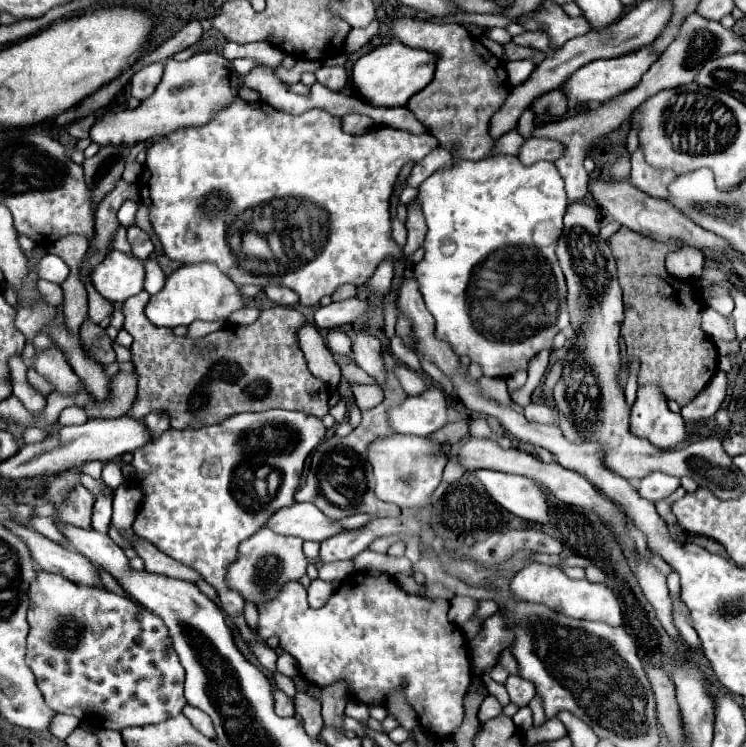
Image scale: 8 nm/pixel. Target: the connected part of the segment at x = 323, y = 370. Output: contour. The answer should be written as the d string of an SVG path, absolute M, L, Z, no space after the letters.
M305 322L305 326L299 328L297 338L299 338L299 348L303 350L303 354L307 358L311 374L315 378L323 380L331 390L335 390L341 380L341 372L339 372L337 362L333 360L331 350L327 348L327 342L321 336L321 332L313 324Z

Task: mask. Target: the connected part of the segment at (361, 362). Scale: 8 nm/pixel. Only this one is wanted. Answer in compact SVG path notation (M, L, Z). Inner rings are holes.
M357 332L353 336L353 358L355 364L363 368L369 376L373 376L381 388L385 386L387 370L383 366L383 348L375 336L367 332Z

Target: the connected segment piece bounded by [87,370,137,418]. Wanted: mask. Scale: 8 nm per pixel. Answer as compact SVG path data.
M119 372L113 378L111 396L105 402L93 402L87 410L91 410L93 418L117 418L125 416L133 404L137 394L137 372Z

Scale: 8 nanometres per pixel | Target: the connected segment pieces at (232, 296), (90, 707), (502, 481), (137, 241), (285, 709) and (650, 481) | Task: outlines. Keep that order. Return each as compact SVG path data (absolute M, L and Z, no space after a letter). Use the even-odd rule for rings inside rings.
M201 262L181 266L175 272L171 272L165 280L163 290L151 296L145 308L145 316L155 326L175 328L175 326L189 326L195 320L227 320L229 314L239 310L243 304L245 302L239 294L239 288L223 272L219 272L215 264Z
M49 572L37 574L37 582L29 588L29 602L27 620L31 630L27 636L27 666L33 670L37 686L51 710L77 716L83 724L111 730L121 730L113 726L157 724L181 714L185 706L185 670L173 650L167 626L159 616L105 588L77 586Z
M477 470L475 474L483 482L491 498L511 514L539 524L545 524L549 520L545 494L533 480L495 470Z
M137 226L127 228L127 238L129 238L129 244L133 248L135 258L139 258L139 260L147 260L149 254L155 250L155 246L151 242L151 236Z
M273 690L273 698L275 698L275 712L279 716L291 716L291 712L293 712L291 698L287 694L283 694L281 690Z
M653 472L641 480L639 494L651 502L657 502L657 500L663 500L669 494L673 494L677 488L679 488L679 478L667 476L663 472Z

